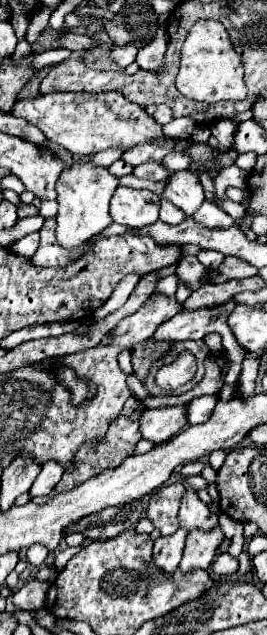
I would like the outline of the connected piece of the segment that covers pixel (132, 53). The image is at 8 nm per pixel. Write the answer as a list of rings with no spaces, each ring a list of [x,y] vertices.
[[[116,42],[110,44],[108,52],[110,52],[110,58],[112,58],[118,66],[122,66],[122,68],[126,68],[128,64],[132,64],[132,62],[136,60],[136,54],[138,54],[136,46],[116,46]]]

